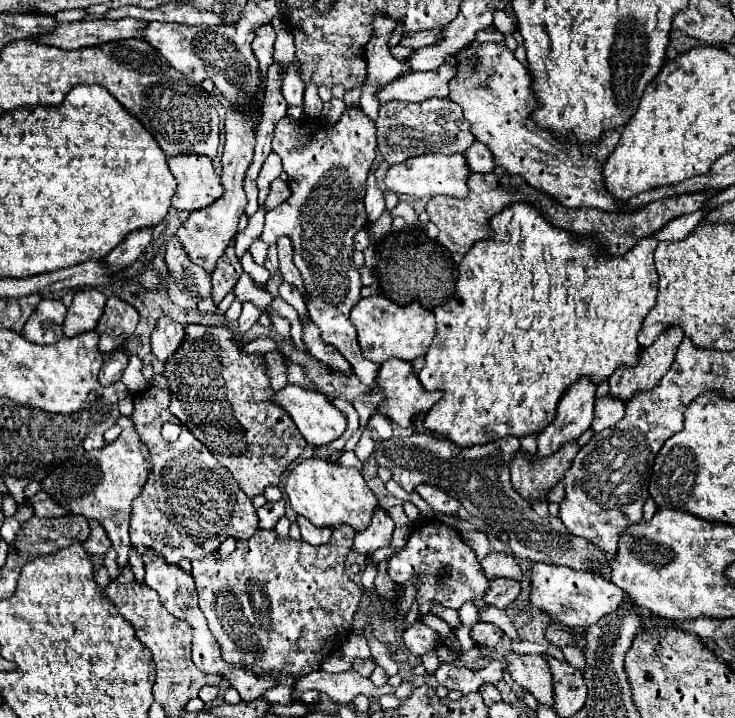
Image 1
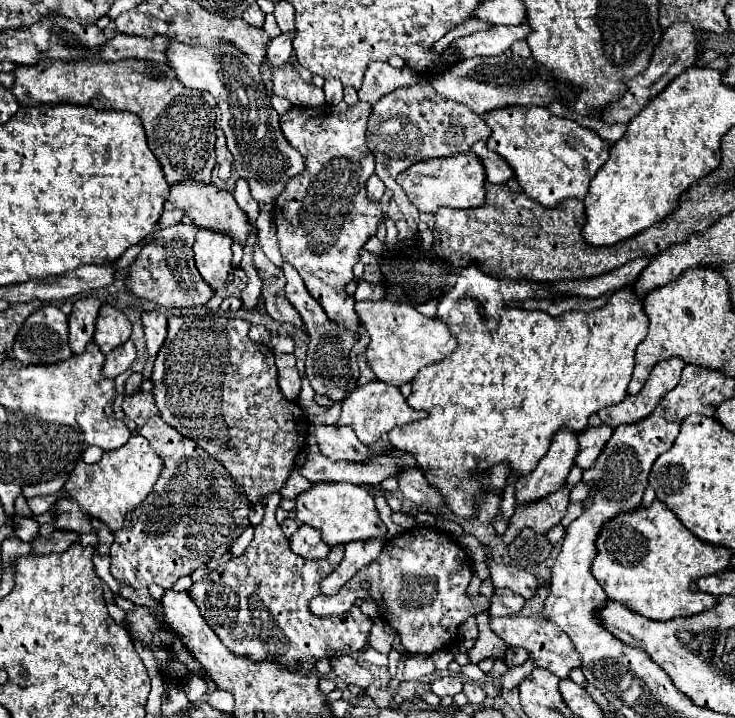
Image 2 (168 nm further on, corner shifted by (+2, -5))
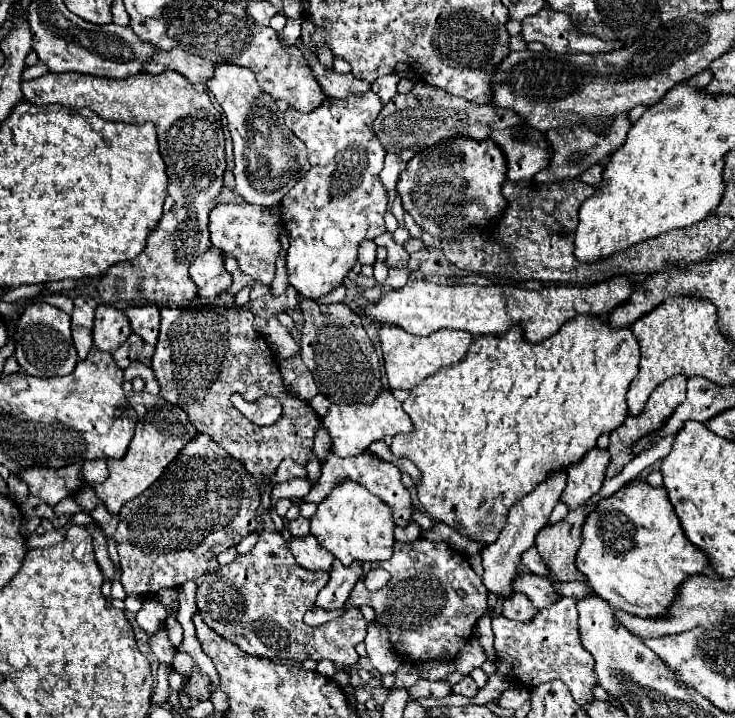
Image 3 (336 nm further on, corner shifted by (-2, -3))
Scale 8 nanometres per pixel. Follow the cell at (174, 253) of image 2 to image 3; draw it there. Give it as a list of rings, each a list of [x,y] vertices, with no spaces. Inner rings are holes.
[[[47,73],[33,81],[23,81],[23,95],[25,101],[35,105],[47,105],[47,103],[59,103],[67,107],[89,107],[99,117],[107,121],[151,121],[159,135],[159,147],[163,161],[167,165],[167,177],[169,177],[169,195],[173,197],[175,205],[171,213],[163,215],[157,229],[147,237],[145,249],[131,261],[123,261],[119,265],[113,265],[109,275],[105,273],[99,281],[99,297],[105,303],[113,301],[133,301],[133,299],[145,299],[151,303],[183,303],[195,299],[195,285],[191,285],[191,279],[187,277],[187,269],[191,261],[211,247],[209,241],[209,211],[217,207],[217,197],[223,187],[223,171],[225,171],[225,137],[221,127],[221,109],[219,105],[209,97],[205,85],[189,83],[181,73],[163,73],[163,75],[151,75],[143,73],[143,77],[127,77],[123,81],[107,79],[107,77],[93,77],[93,75],[79,75],[79,73]]]

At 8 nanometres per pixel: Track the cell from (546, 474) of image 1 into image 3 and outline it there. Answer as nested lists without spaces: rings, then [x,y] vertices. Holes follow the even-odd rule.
[[[589,509],[571,511],[563,521],[541,529],[535,539],[539,555],[559,583],[581,579],[581,573],[575,567],[575,553],[581,545],[581,527],[587,511]]]

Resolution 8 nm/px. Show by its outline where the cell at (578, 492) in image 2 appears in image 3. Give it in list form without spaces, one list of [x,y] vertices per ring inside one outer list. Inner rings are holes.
[[[671,377],[671,379],[667,379],[663,385],[659,385],[651,393],[651,397],[649,397],[649,401],[647,401],[647,405],[645,405],[645,409],[643,409],[643,413],[639,417],[627,417],[627,421],[619,429],[615,429],[615,433],[611,433],[611,437],[609,437],[609,449],[607,449],[611,453],[609,477],[619,475],[623,471],[623,467],[633,459],[631,447],[635,445],[635,441],[639,441],[639,439],[647,437],[647,435],[655,433],[657,429],[661,429],[665,425],[665,421],[673,415],[673,411],[685,401],[685,397],[687,397],[685,393],[687,393],[685,377]]]

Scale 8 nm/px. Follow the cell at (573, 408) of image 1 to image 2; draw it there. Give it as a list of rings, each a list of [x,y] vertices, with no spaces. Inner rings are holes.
[[[569,427],[559,429],[559,435],[553,437],[547,455],[543,455],[543,459],[529,475],[519,477],[515,485],[517,505],[531,503],[535,499],[549,495],[551,491],[557,491],[565,483],[573,459],[577,457],[577,451],[577,433]]]

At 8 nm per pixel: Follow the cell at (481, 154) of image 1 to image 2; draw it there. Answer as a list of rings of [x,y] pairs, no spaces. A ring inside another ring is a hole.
[[[479,141],[471,147],[471,151],[481,159],[483,167],[485,167],[485,175],[489,183],[507,183],[513,177],[511,167],[507,167],[507,161],[499,159],[499,155],[495,155],[493,151],[487,151],[485,141]]]

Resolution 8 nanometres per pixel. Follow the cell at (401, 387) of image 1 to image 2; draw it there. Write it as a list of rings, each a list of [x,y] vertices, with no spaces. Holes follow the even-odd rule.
[[[375,379],[375,381],[369,381],[367,385],[363,385],[363,387],[357,387],[343,401],[341,419],[337,421],[337,425],[349,425],[355,431],[355,435],[357,435],[357,439],[361,443],[373,445],[375,441],[379,441],[379,437],[383,433],[389,433],[395,427],[401,427],[401,425],[419,421],[423,417],[427,417],[427,411],[415,411],[413,407],[409,407],[407,397],[403,397],[403,393],[401,393],[399,387]]]

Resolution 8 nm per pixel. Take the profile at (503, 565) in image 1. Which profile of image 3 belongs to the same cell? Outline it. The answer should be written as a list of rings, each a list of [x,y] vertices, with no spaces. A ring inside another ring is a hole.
[[[533,573],[519,575],[515,579],[515,591],[525,593],[537,605],[537,609],[545,609],[561,599],[547,577],[537,577]]]

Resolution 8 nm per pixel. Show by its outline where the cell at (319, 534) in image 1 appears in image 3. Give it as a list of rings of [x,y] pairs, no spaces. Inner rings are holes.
[[[307,535],[303,539],[293,537],[289,543],[297,563],[309,571],[329,571],[335,557],[331,557],[331,553],[327,553],[327,549],[323,549],[319,545],[319,541],[315,541],[315,537]]]

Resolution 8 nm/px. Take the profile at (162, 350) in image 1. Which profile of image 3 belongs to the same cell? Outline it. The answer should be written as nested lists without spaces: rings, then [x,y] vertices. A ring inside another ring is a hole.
[[[149,303],[141,307],[127,307],[123,313],[127,315],[133,333],[137,333],[145,343],[155,345],[159,335],[159,307]]]

